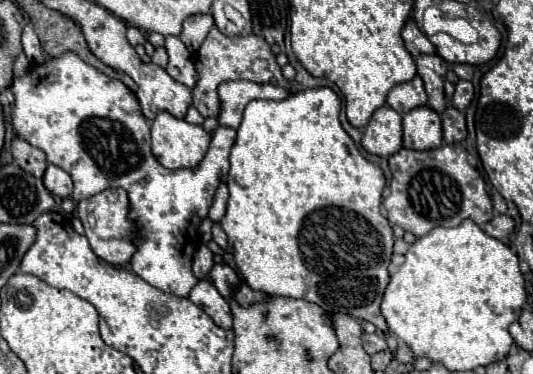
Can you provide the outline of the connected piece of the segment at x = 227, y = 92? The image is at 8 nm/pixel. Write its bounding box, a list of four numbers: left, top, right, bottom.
[217,81,289,129]

